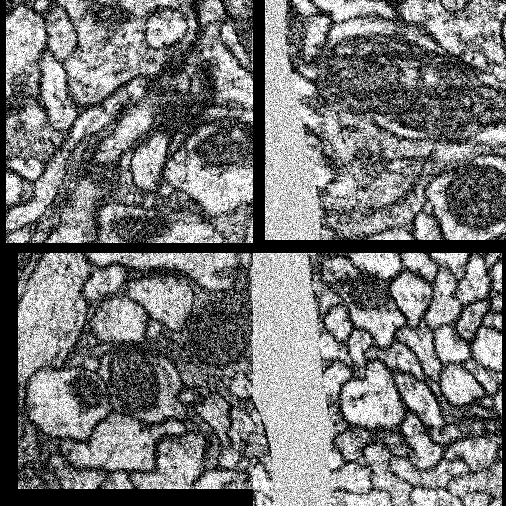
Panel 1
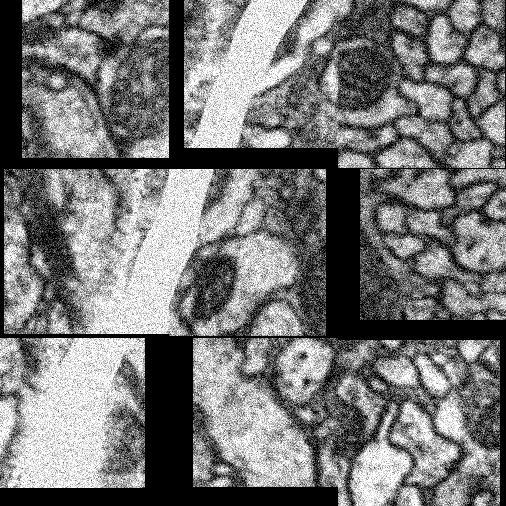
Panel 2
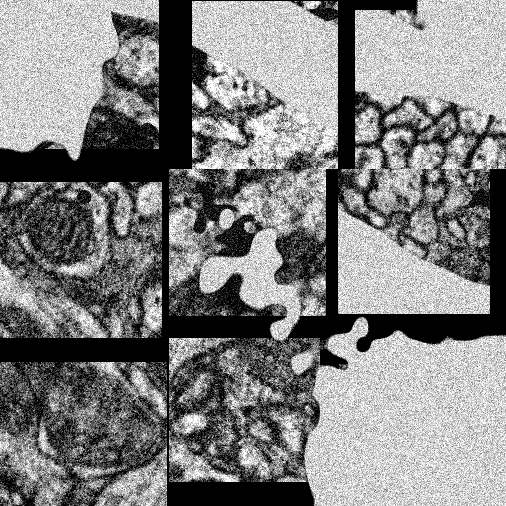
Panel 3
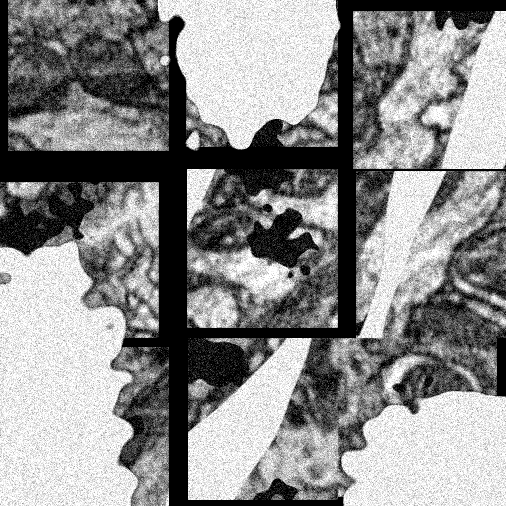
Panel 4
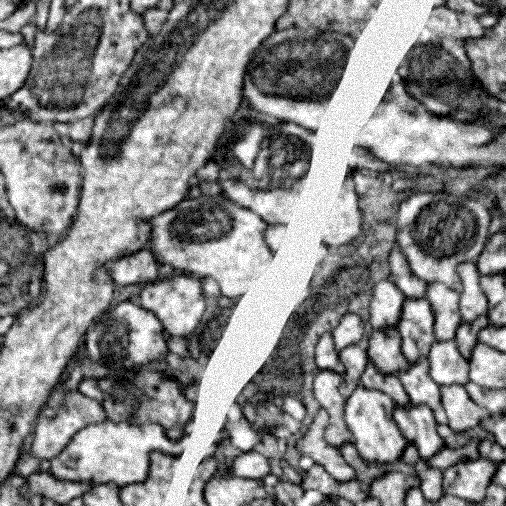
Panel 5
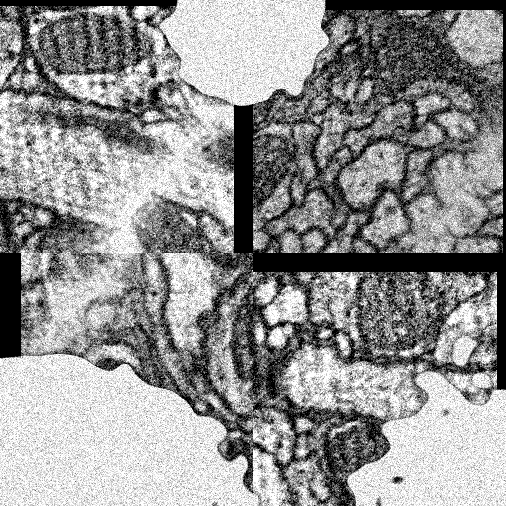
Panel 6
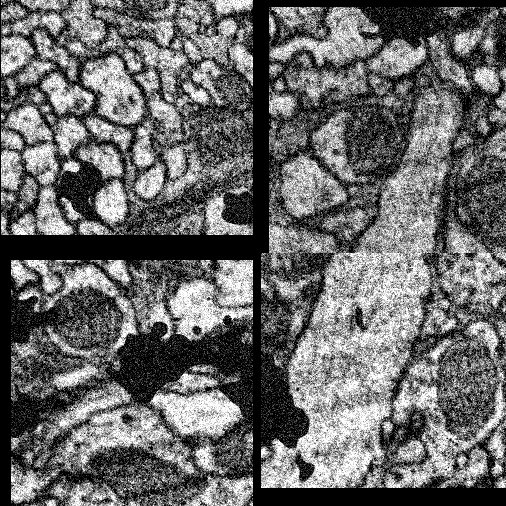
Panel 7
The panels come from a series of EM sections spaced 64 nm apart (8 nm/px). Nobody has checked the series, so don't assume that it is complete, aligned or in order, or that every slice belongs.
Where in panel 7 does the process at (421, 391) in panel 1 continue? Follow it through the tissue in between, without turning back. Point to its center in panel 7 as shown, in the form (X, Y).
(66, 98)

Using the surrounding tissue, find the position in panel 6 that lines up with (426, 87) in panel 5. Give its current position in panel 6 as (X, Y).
(244, 317)

